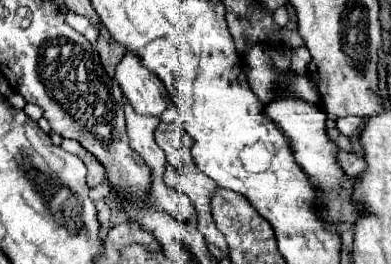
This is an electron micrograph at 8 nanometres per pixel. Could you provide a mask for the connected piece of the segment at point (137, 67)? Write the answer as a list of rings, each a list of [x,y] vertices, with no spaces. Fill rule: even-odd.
[[[126,53],[122,57],[116,67],[116,81],[136,113],[160,117],[168,107],[168,91],[164,91],[160,79],[152,75],[136,55]]]

